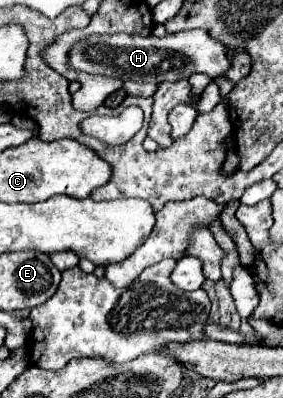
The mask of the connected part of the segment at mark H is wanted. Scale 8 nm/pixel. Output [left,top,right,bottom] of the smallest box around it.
[69,29,231,83]

